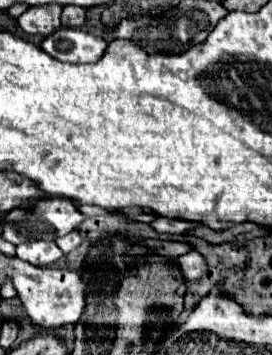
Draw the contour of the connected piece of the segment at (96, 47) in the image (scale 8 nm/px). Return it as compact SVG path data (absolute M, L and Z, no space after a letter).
M61 27L41 41L41 49L65 63L95 63L107 49L107 41L81 29Z

